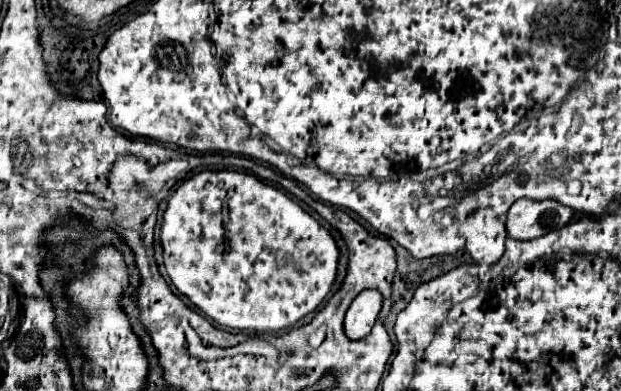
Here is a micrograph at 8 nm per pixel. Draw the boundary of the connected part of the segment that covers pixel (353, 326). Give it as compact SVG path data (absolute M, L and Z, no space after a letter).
M365 289L361 291L347 315L345 315L345 333L349 339L361 339L365 335L371 333L371 327L381 311L381 305L383 305L383 295L377 293L377 289Z

